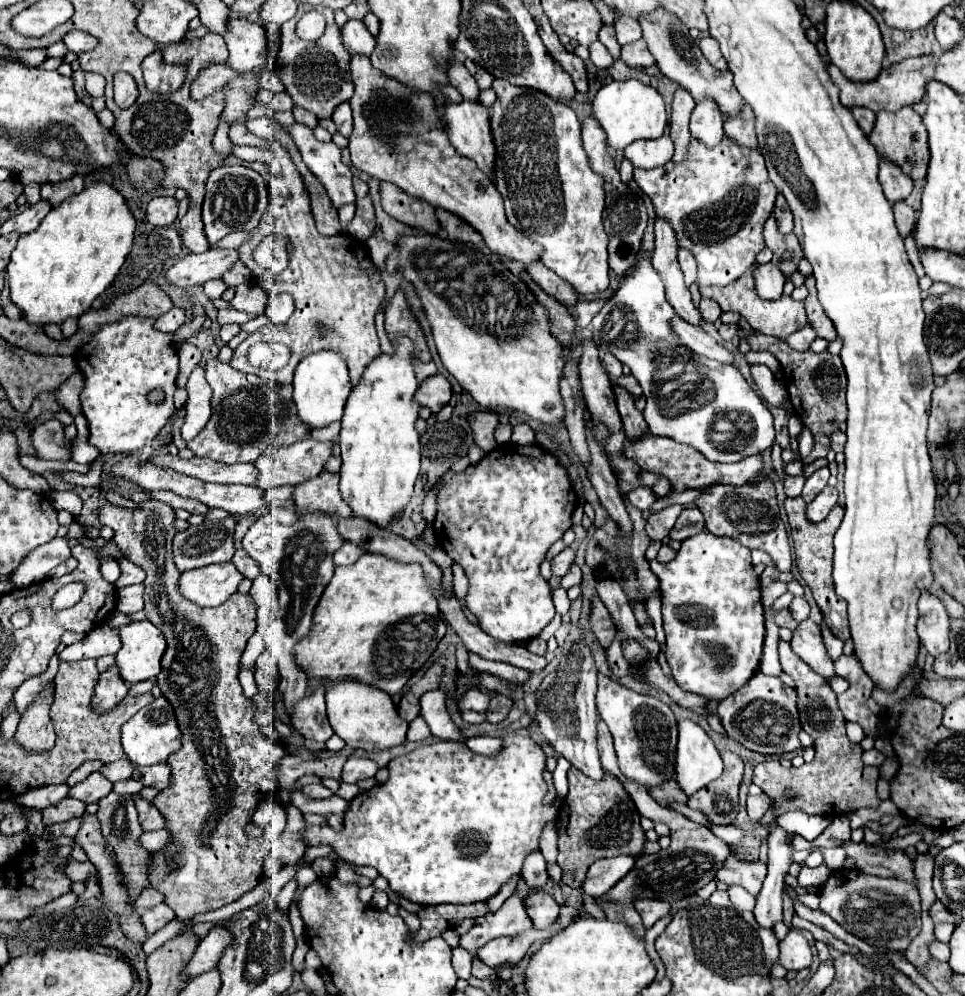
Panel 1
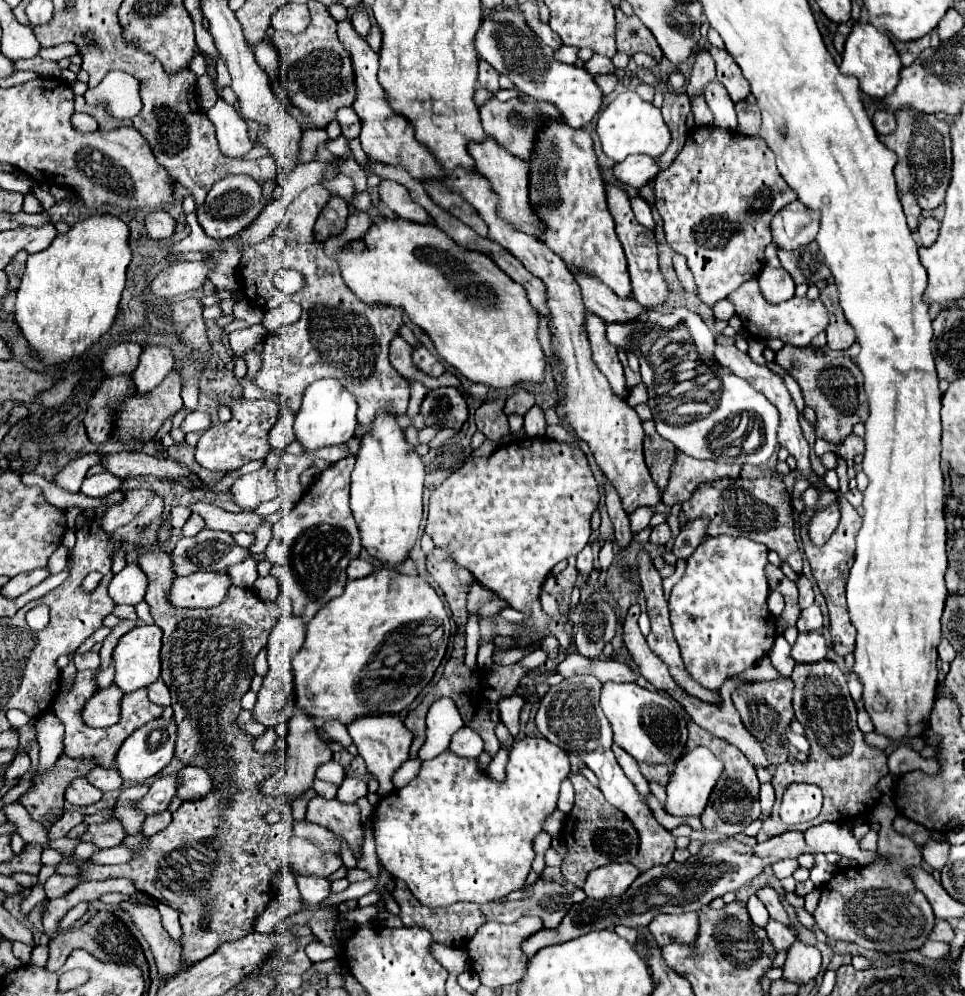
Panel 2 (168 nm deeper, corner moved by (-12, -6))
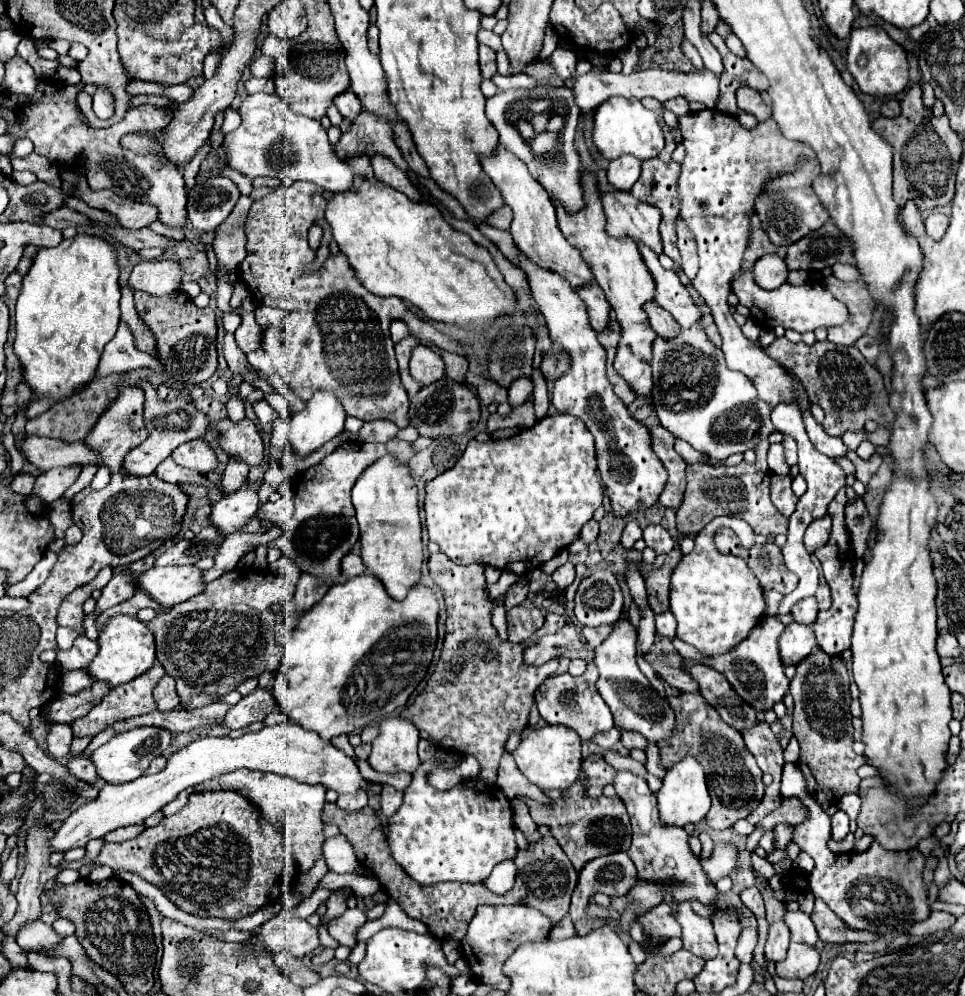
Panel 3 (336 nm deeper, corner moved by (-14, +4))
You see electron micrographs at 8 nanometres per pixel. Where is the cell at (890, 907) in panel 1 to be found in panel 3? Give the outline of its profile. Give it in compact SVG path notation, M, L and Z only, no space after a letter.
M787 762L784 765L780 792L783 796L795 795L802 798L810 808L812 816L808 822L796 826L794 842L816 862L814 870L810 872L810 890L816 898L824 900L848 928L866 930L878 936L890 936L908 932L912 924L922 922L930 916L928 892L922 878L926 858L920 850L912 848L892 852L874 840L866 852L832 854L824 844L824 840L828 840L830 816L822 808L816 808L816 802L807 794L805 780L796 764Z

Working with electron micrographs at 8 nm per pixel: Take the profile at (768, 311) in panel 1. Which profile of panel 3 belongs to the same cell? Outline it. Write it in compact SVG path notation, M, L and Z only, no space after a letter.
M748 270L740 274L736 280L732 280L732 292L738 296L740 304L744 304L750 310L750 318L766 328L782 326L786 330L792 328L796 332L810 332L820 326L824 328L840 326L848 320L848 308L842 302L838 302L820 282L806 282L802 286L792 286L786 282L780 288L768 292L754 282Z

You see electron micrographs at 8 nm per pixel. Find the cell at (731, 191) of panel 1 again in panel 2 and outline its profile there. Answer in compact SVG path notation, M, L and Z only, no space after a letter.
M694 126L688 132L688 140L678 158L670 168L658 174L654 188L656 210L664 220L666 240L674 252L686 256L698 288L696 296L710 308L718 300L724 300L742 282L756 278L762 272L764 248L772 242L770 222L782 206L796 200L794 190L790 190L778 174L774 152L768 150L762 138L740 136L730 130L718 130L716 126Z

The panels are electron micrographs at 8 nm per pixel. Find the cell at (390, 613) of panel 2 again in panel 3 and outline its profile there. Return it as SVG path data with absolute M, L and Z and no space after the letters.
M374 574L354 576L342 584L334 584L316 608L300 620L284 650L280 670L274 676L274 694L280 710L286 718L330 742L336 736L350 736L354 730L404 708L432 662L438 640L438 610L436 594L420 582L410 588L404 600L392 600Z

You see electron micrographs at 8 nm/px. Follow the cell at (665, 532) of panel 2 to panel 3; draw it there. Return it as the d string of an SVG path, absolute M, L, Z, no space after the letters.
M650 524L648 528L644 528L644 540L646 540L646 546L656 550L656 554L666 554L674 546L672 536L660 524Z

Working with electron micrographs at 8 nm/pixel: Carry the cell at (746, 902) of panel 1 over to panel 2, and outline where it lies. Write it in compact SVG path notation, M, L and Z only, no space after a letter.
M750 896L746 908L748 908L748 914L750 914L750 918L752 918L754 924L758 924L760 928L764 928L764 926L768 924L768 920L770 920L768 910L766 910L766 906L758 900L758 896Z

